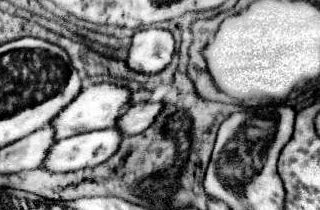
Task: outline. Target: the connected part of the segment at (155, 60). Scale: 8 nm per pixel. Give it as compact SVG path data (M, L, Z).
M144 29L136 31L132 45L128 49L126 65L134 73L154 75L160 73L172 59L174 37L164 29Z

